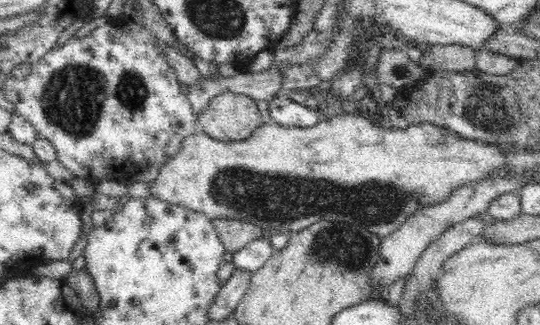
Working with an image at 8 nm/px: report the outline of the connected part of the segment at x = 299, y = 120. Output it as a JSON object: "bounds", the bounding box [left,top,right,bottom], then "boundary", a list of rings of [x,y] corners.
{"bounds":[269,96,319,128],"boundary":[[[285,96],[275,97],[269,102],[269,116],[271,122],[286,127],[309,128],[319,122],[317,113],[309,107],[287,99]]]}

